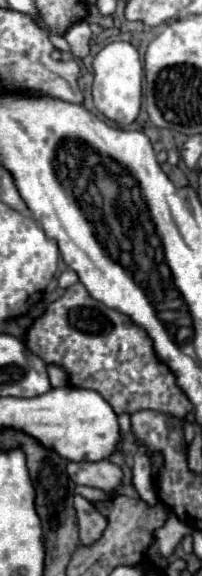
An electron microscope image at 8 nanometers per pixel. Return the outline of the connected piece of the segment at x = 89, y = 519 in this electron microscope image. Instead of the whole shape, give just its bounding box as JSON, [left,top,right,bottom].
[74,495,104,545]

